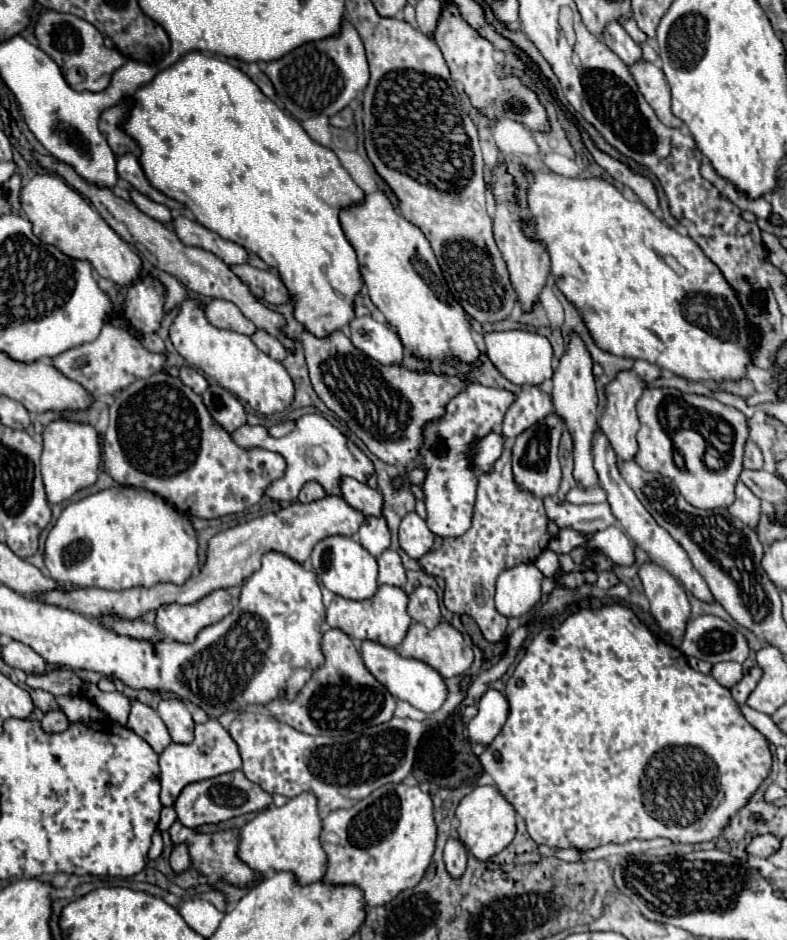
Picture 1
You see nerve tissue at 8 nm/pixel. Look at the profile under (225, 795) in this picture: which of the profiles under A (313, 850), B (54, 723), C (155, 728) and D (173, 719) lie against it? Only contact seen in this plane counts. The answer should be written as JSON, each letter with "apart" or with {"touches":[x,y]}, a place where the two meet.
{"A":{"touches":[262,809]},"B":"apart","C":"apart","D":"apart"}

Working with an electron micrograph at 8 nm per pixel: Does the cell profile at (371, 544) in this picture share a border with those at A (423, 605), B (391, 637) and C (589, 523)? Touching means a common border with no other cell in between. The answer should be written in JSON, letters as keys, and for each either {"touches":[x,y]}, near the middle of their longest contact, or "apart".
{"A":"apart","B":"apart","C":"apart"}

